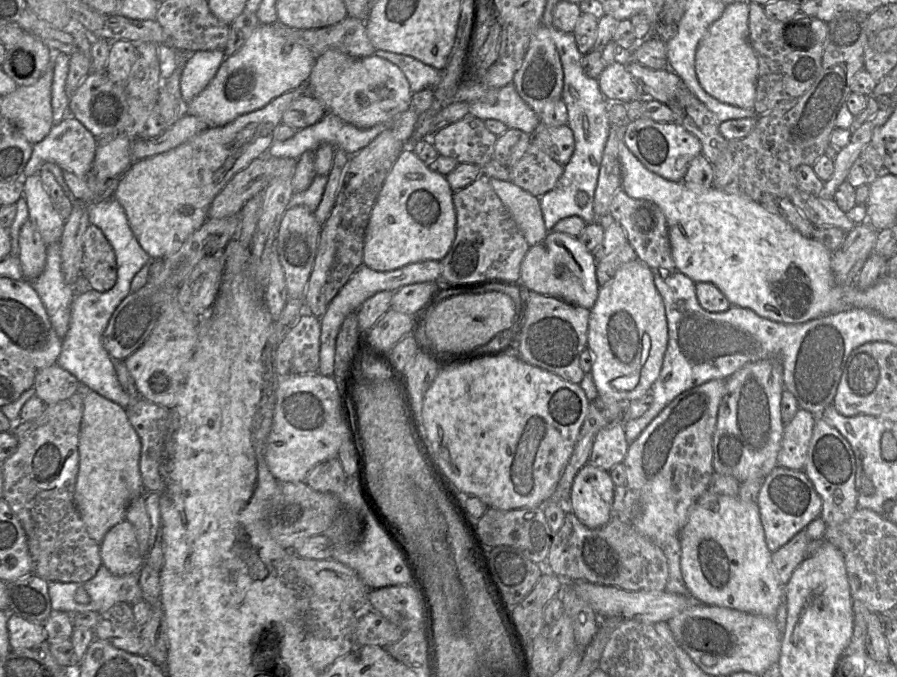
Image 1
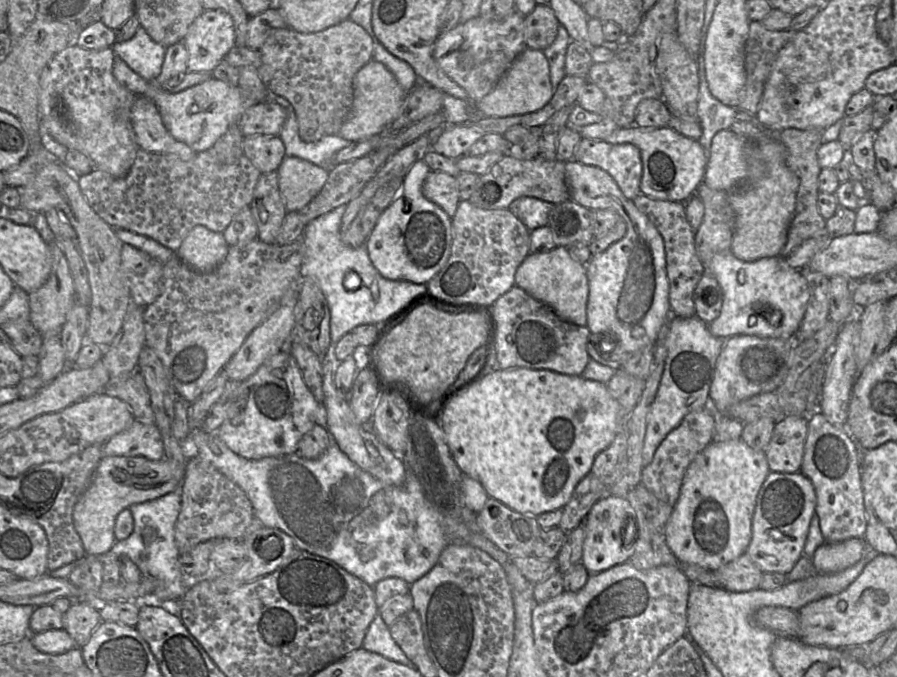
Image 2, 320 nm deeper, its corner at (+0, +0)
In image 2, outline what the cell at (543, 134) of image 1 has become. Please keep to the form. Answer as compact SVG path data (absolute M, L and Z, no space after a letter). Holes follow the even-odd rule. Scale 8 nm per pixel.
M582 138L572 160L606 171L629 200L641 194L643 165L640 150L633 144L611 144L605 140Z

